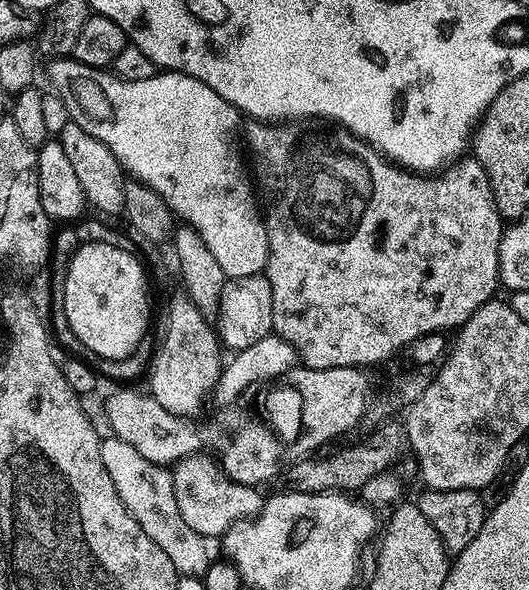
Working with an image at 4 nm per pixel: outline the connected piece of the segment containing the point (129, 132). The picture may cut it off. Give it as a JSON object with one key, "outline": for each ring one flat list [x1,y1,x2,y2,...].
{"outline":[[71,58,53,60,48,68,48,80,52,83,49,85,66,102,69,121,110,146,110,154,118,158,131,179,157,192,173,216,200,234,202,242,210,246,210,254,218,258,225,277,261,275,268,267,268,235,254,199,254,184,246,171,245,157,244,160,240,157,240,148,236,145,236,127,242,121,237,108,226,102,222,94,214,94,206,82,198,82,198,78,185,72,160,70,150,78,130,82,108,68,86,66]]}

